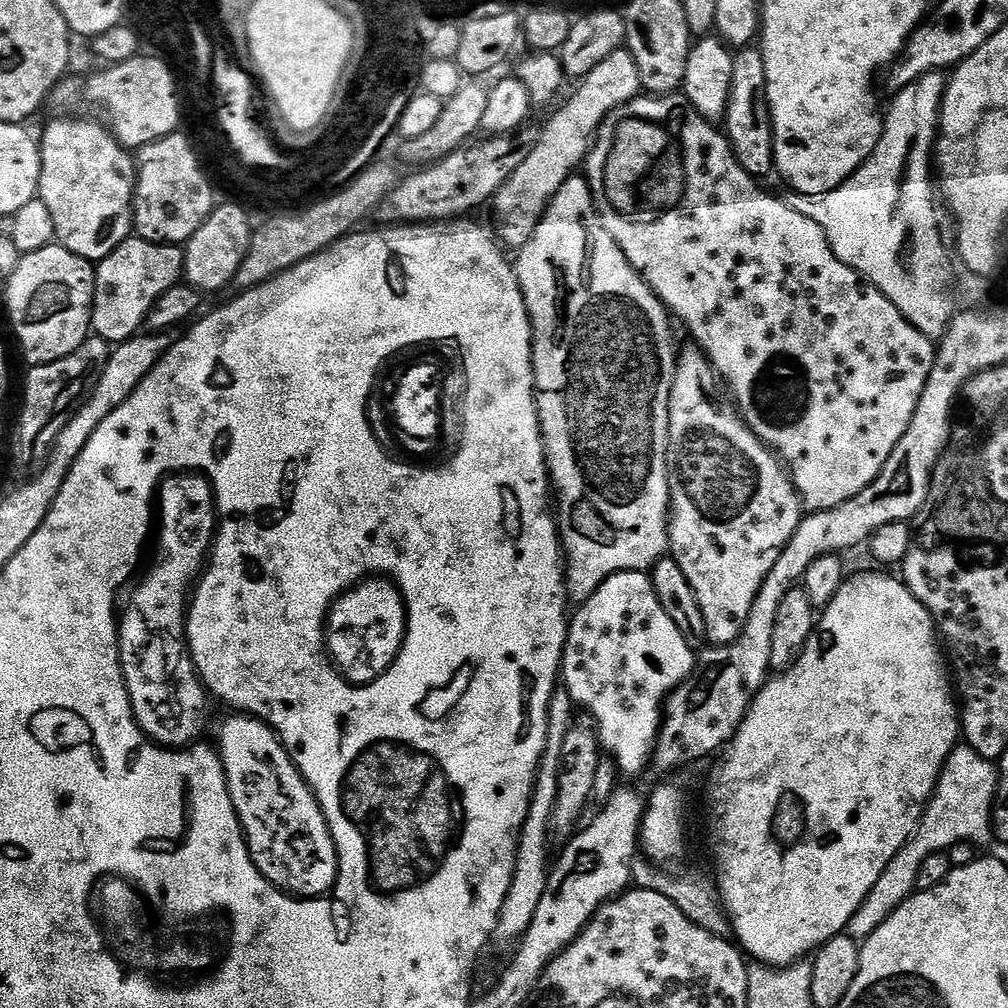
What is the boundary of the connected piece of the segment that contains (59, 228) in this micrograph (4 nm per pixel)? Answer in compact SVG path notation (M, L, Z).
M52 118L39 137L40 191L38 198L46 202L50 218L54 218L56 240L66 250L93 262L105 260L113 250L129 239L134 232L132 201L136 191L138 164L133 153L117 142L116 137L103 123L80 118Z

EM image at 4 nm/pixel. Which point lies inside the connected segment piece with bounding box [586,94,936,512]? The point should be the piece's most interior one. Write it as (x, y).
(826, 371)

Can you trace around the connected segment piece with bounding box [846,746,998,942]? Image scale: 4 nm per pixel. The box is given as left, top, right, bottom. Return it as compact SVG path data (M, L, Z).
M958 746L951 752L940 772L936 789L932 791L932 799L924 809L916 835L893 858L890 866L886 866L882 878L874 882L874 890L870 890L866 902L849 922L847 935L857 942L863 942L870 934L874 934L874 930L878 930L878 926L890 918L892 911L917 891L918 870L922 870L922 862L930 858L932 852L947 852L961 842L980 846L984 839L992 836L992 803L996 801L997 775L997 765L982 758L982 754L973 748Z

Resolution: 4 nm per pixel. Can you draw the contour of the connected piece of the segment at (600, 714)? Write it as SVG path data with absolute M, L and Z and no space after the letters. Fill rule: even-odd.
M616 572L609 580L602 582L602 586L598 586L598 590L590 599L583 601L577 608L580 609L577 610L576 616L574 612L571 617L568 625L568 640L564 644L563 687L566 689L568 697L572 699L573 705L580 707L581 704L585 708L583 711L595 721L601 749L616 761L619 771L624 776L636 776L647 764L650 764L656 751L656 739L660 733L664 701L692 673L692 668L696 665L697 653L694 651L693 645L689 644L687 638L682 634L682 630L678 630L678 626L674 626L674 618L670 618L670 614L666 614L666 610L662 610L662 602L658 602L658 594L654 590L652 578L648 572Z

